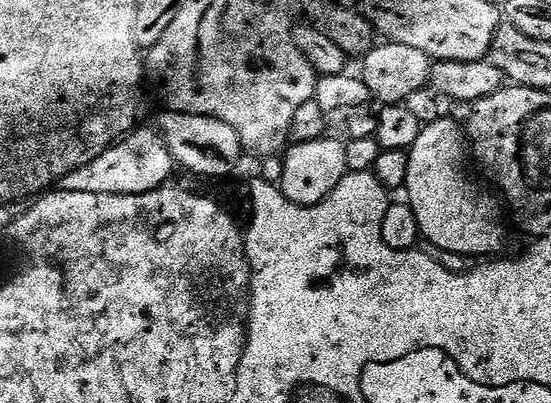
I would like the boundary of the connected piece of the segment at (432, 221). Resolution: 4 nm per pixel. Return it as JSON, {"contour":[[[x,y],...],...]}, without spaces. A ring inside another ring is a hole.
{"contour":[[[444,118],[443,120],[424,123],[419,132],[419,140],[415,140],[415,144],[408,151],[409,167],[407,168],[406,182],[403,190],[404,193],[409,193],[409,195],[407,195],[407,201],[415,212],[415,218],[419,220],[421,236],[426,243],[429,241],[431,245],[438,246],[439,249],[446,250],[449,254],[489,254],[485,256],[497,256],[502,253],[500,250],[505,246],[505,218],[501,215],[502,203],[500,201],[497,203],[487,191],[480,190],[480,188],[473,183],[473,178],[469,175],[468,168],[465,167],[465,154],[467,158],[467,134],[463,129],[462,123],[460,126],[457,120],[453,118]]]}

